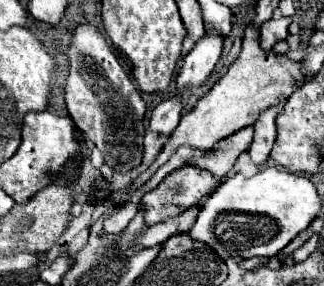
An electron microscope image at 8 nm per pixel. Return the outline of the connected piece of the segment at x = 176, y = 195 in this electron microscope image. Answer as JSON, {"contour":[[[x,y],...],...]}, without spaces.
{"contour":[[[187,165],[187,167],[181,167],[181,169],[173,171],[173,173],[169,173],[169,175],[159,183],[157,189],[145,193],[143,199],[141,199],[141,207],[139,207],[139,209],[141,209],[141,211],[145,209],[145,225],[163,223],[163,221],[167,221],[169,217],[175,217],[175,215],[183,213],[183,211],[169,211],[169,209],[189,209],[189,207],[193,207],[193,205],[201,205],[201,203],[209,197],[209,193],[213,193],[213,189],[215,189],[217,185],[219,185],[219,181],[217,181],[209,171],[203,171],[203,169],[199,169],[199,167],[193,167],[193,165]]]}

